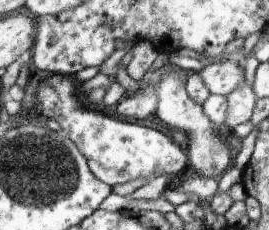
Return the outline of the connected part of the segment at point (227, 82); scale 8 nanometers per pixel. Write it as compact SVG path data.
M221 59L206 66L200 73L211 94L231 94L244 80L242 62Z

